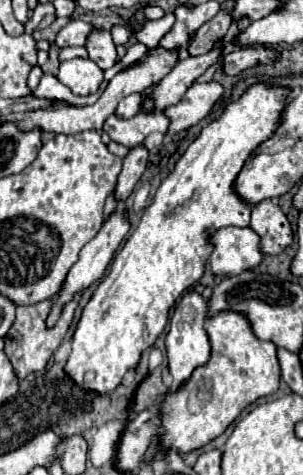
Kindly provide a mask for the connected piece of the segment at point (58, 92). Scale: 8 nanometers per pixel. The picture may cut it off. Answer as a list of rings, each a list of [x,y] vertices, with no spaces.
[[[47,73],[41,77],[39,87],[37,87],[31,95],[33,95],[33,97],[47,97],[47,99],[63,99],[63,101],[69,101],[71,105],[85,105],[85,103],[93,103],[93,101],[99,97],[99,93],[97,93],[95,97],[85,97],[85,99],[81,99],[81,101],[79,101],[79,97],[71,93],[71,89],[67,89],[63,83],[59,83],[59,79],[57,79],[57,77],[47,75]]]

